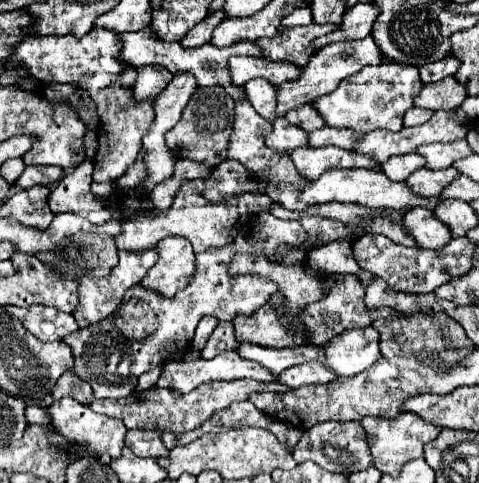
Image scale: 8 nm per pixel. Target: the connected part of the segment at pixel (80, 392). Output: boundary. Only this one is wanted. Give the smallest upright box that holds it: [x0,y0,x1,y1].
[53,373,95,405]

